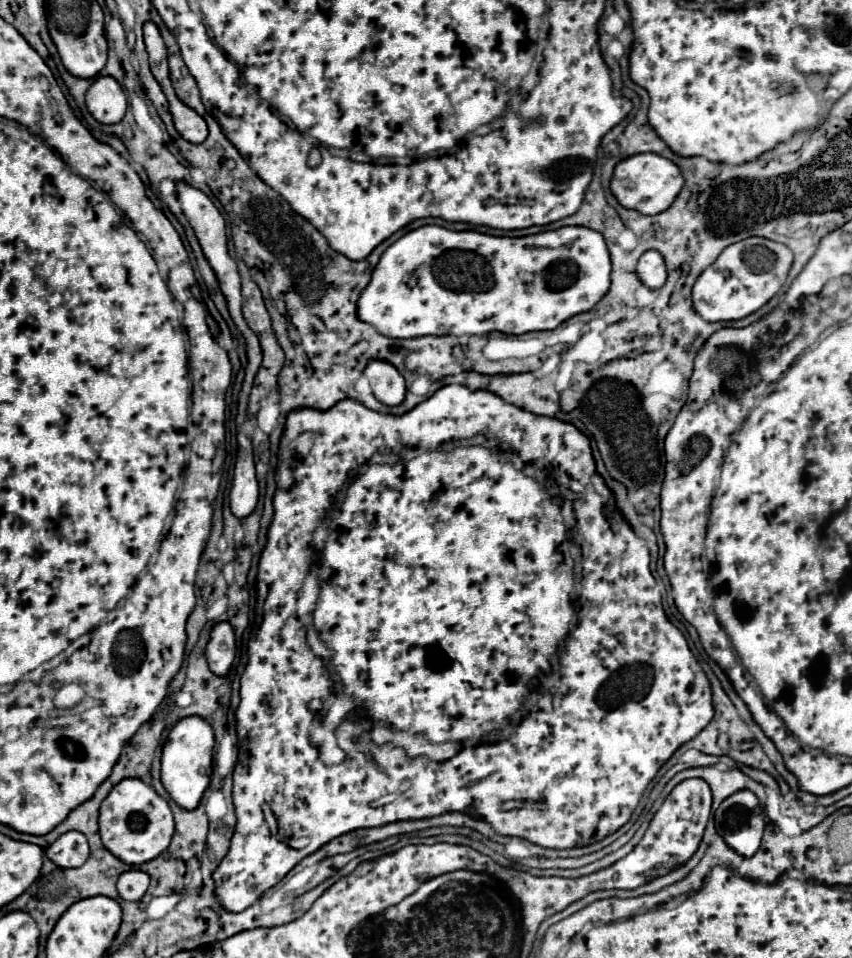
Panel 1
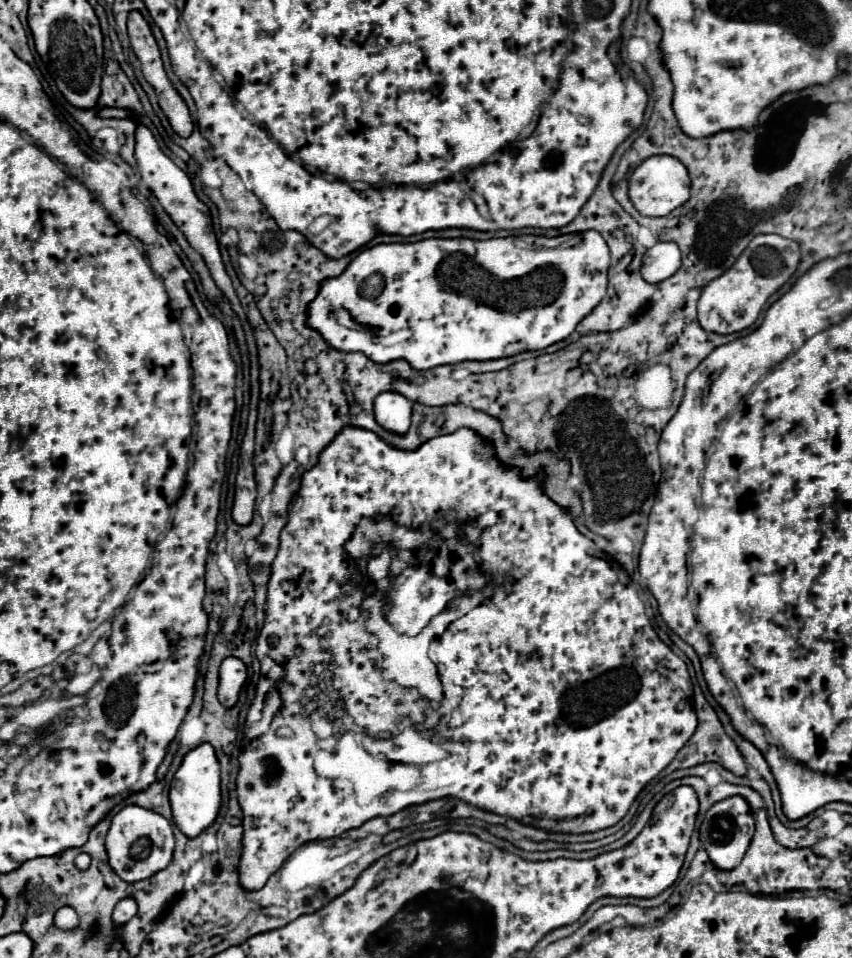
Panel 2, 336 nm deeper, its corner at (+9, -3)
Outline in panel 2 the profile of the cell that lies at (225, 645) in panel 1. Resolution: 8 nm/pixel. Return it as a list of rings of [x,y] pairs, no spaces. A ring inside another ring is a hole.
[[[228,657],[226,661],[222,661],[220,667],[220,687],[218,687],[218,699],[226,709],[232,709],[238,701],[240,689],[246,683],[248,673],[246,673],[246,665],[236,659],[236,657]]]

